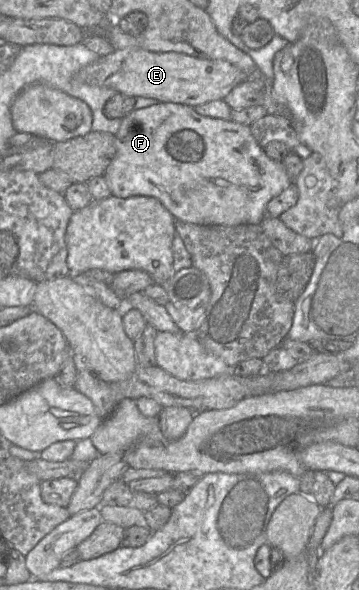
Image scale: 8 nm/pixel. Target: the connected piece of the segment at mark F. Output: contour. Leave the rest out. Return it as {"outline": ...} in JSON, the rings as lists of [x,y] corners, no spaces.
{"outline":[[[157,103],[134,109],[121,119],[115,134],[116,154],[107,167],[105,178],[111,195],[120,198],[148,196],[158,199],[175,220],[197,225],[261,224],[265,207],[294,181],[282,162],[269,158],[247,125],[199,115],[191,106]]]}

